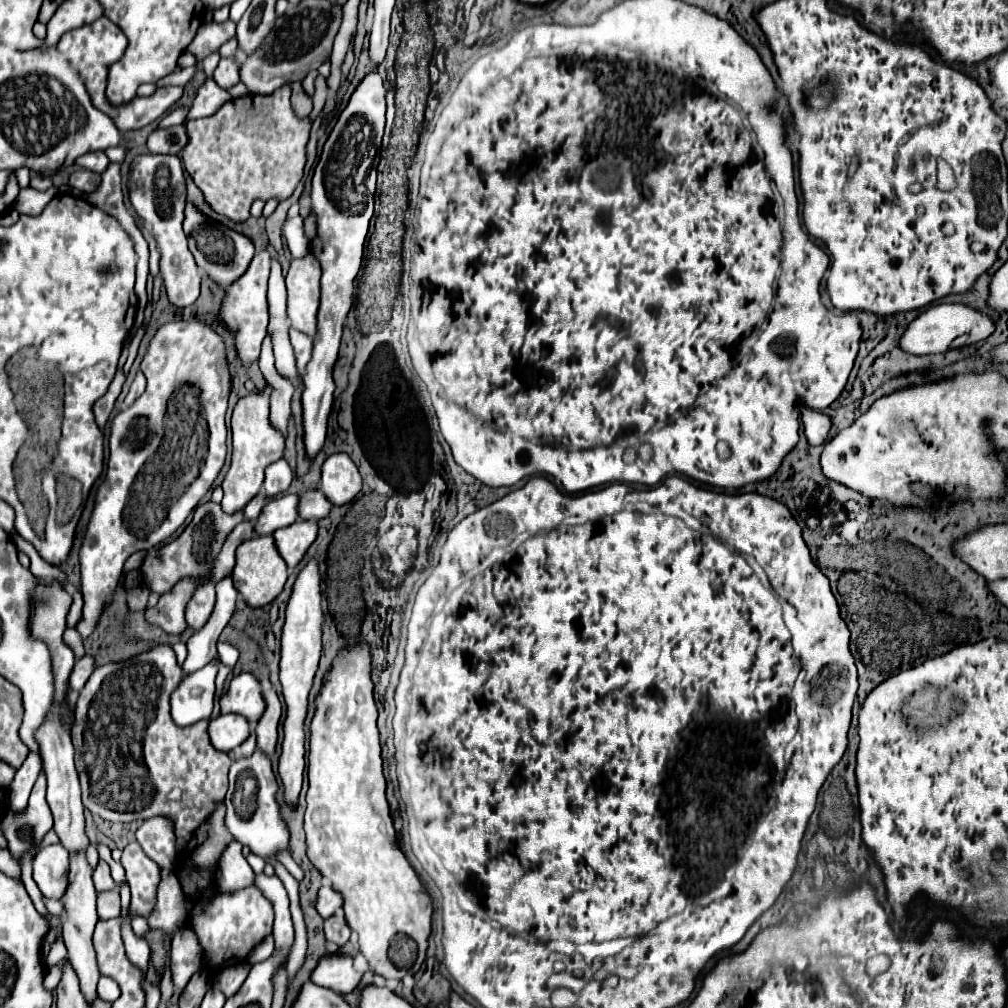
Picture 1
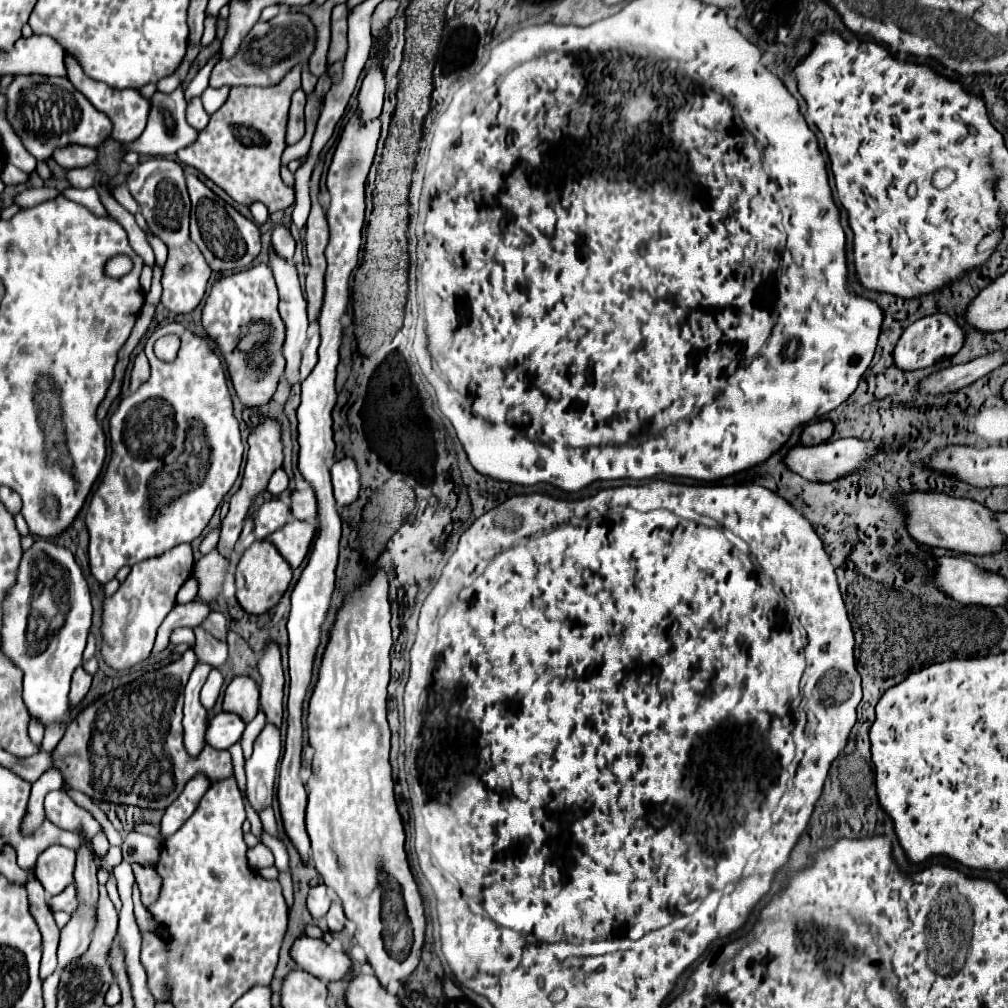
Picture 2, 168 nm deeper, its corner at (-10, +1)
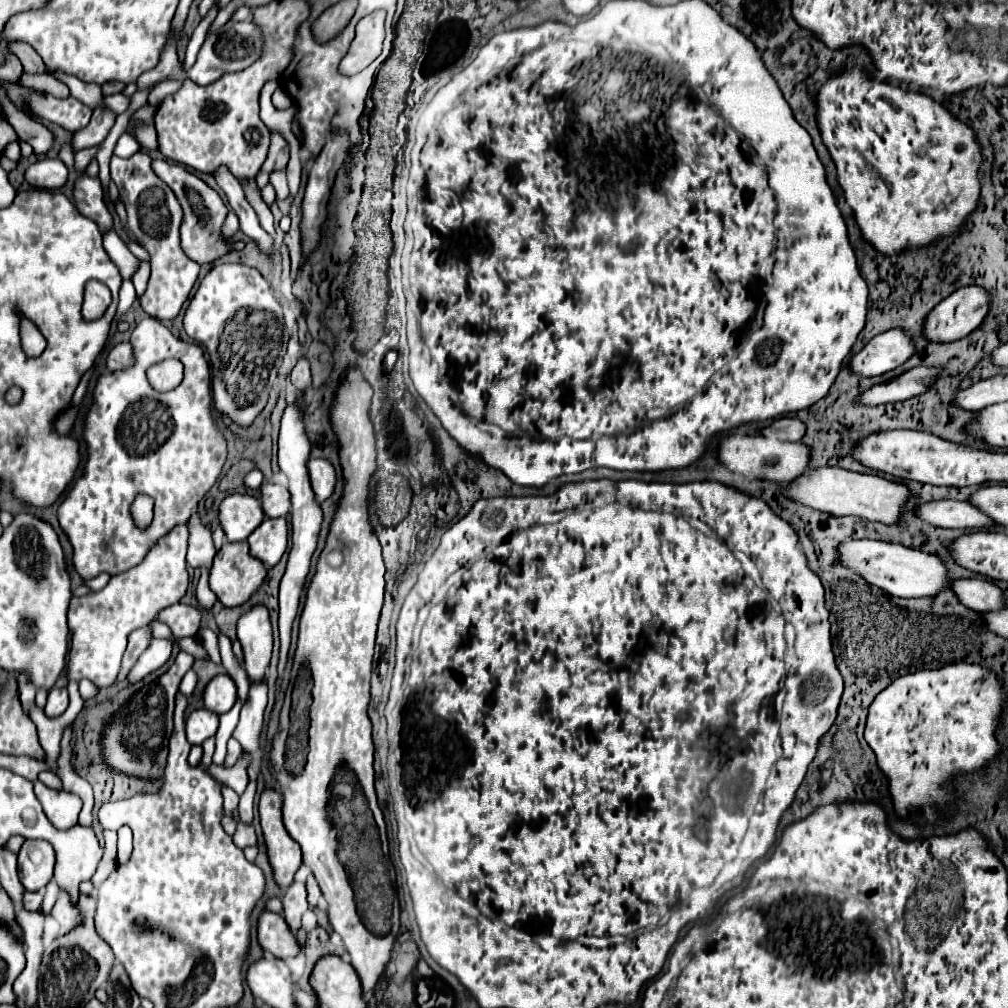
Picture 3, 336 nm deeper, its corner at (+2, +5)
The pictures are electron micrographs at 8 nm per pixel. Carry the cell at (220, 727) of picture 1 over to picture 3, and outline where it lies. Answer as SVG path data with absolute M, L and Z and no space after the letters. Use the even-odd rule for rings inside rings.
M205 708L193 710L185 722L185 734L189 744L203 744L203 740L207 740L217 732L217 726L219 726L219 718L215 712Z

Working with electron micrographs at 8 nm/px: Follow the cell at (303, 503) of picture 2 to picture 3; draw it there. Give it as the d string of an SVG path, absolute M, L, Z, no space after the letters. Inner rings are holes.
M263 480L263 486L259 488L259 492L261 492L261 506L267 518L279 518L289 514L291 494L285 486Z

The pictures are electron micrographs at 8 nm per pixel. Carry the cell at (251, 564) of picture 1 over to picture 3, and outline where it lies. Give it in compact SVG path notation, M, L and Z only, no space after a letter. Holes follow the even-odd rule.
M227 542L213 560L209 584L217 600L233 608L247 602L249 596L263 584L265 576L267 570L263 562L249 554L247 542Z

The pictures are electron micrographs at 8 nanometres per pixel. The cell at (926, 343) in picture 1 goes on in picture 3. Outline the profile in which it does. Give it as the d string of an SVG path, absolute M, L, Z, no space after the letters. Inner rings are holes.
M889 330L871 338L861 352L853 354L849 360L849 370L857 376L881 376L915 354L913 342L905 330Z

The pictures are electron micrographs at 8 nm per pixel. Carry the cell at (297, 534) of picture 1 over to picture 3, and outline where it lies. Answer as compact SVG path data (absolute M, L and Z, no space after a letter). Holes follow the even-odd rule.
M265 518L247 538L249 550L267 568L275 566L287 550L287 522L285 518Z

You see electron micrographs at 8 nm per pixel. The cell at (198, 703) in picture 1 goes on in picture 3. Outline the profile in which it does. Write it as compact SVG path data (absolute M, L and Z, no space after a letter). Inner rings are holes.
M189 670L183 680L181 680L181 686L179 686L179 692L183 692L183 696L189 696L193 690L195 690L195 684L197 684L197 674L193 670Z

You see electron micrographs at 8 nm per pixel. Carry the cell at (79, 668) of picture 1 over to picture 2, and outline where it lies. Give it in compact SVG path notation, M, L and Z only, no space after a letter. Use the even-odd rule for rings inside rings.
M81 666L75 670L73 682L71 682L71 704L73 706L77 706L83 700L83 696L87 694L87 690L91 686L91 678L93 676L89 672L85 672Z

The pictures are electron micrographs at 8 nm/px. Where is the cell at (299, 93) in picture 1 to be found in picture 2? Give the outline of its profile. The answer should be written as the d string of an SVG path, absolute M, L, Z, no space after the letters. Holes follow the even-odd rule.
M297 90L291 100L289 124L287 124L287 144L295 144L305 134L305 92Z

